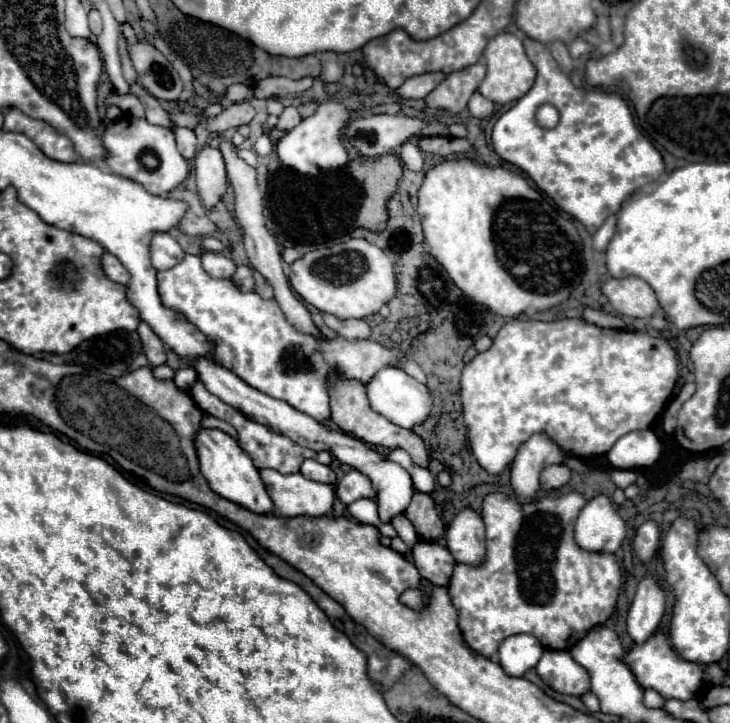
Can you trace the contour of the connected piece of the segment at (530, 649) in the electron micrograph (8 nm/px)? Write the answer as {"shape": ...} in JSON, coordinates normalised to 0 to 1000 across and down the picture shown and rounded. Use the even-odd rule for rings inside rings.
{"shape":[[[710,876],[710,878],[699,878],[693,881],[685,895],[685,920],[696,934],[704,936],[715,936],[723,925],[729,925],[737,911],[745,903],[742,889],[737,889],[737,884],[732,884],[732,878],[721,878],[721,876]]]}

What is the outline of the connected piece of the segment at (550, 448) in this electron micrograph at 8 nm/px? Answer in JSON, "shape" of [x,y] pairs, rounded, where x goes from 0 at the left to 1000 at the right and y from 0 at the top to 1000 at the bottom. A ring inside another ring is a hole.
{"shape":[[[748,599],[729,602],[721,613],[715,613],[699,643],[701,676],[707,679],[710,690],[715,696],[729,690],[740,674],[740,651],[751,643],[770,640],[773,635],[775,627]]]}

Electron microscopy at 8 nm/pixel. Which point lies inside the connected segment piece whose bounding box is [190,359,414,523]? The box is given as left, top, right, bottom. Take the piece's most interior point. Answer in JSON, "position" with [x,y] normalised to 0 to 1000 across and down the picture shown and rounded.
{"position":[540,671]}

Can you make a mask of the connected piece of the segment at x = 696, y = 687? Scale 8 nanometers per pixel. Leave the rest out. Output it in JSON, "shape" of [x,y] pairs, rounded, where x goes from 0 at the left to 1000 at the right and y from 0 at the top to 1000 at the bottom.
{"shape":[[[918,848],[910,851],[904,867],[896,873],[896,878],[890,878],[890,884],[885,884],[885,889],[868,892],[858,900],[858,920],[863,923],[863,928],[868,928],[868,936],[882,953],[899,953],[912,967],[953,967],[962,953],[962,923],[956,917],[932,911],[929,903],[921,898],[921,892],[915,889],[915,878],[910,876],[910,867],[918,864],[918,856]]]}

